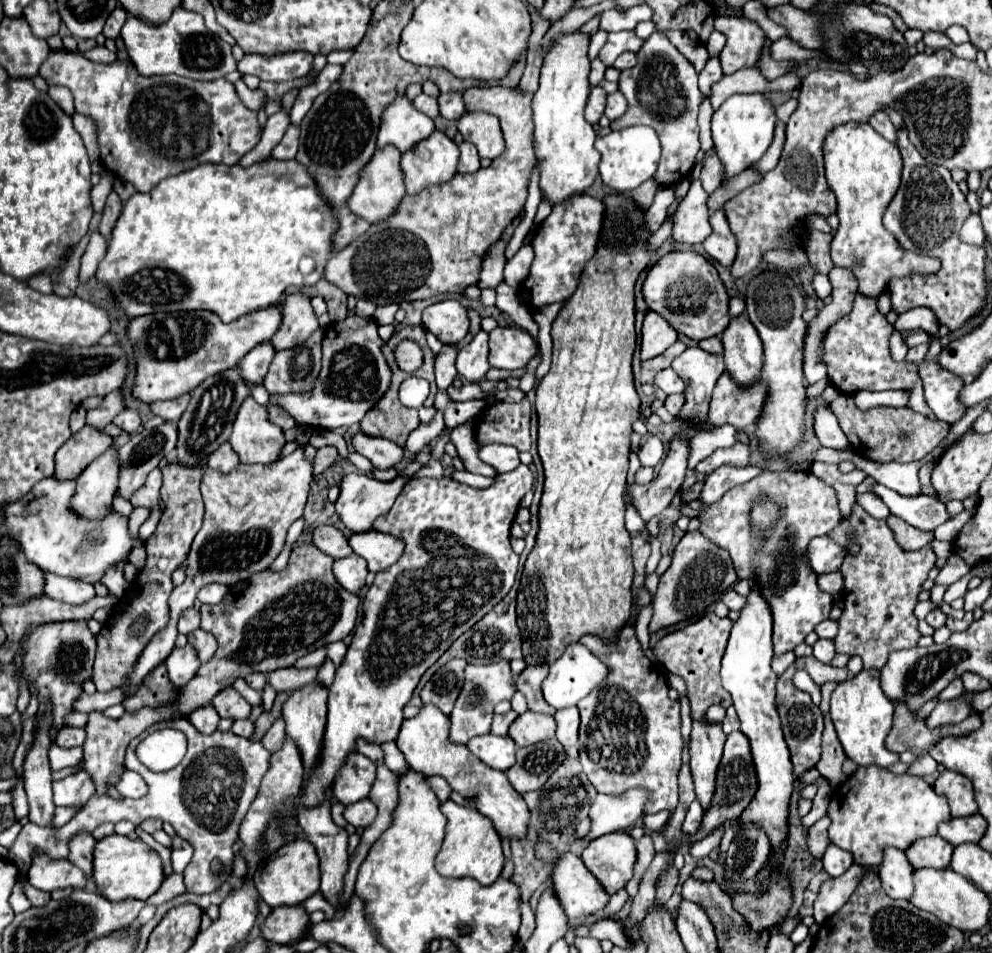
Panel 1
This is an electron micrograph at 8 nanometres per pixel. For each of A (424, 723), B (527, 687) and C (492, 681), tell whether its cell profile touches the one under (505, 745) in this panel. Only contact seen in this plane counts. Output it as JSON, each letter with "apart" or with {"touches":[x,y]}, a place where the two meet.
{"A":{"touches":[482,760]},"B":"apart","C":{"touches":[477,735]}}

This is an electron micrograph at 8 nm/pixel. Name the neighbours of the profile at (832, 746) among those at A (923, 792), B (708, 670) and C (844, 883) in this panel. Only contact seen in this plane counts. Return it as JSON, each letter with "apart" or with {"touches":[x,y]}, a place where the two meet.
{"A":{"touches":[842,782]},"B":"apart","C":"apart"}

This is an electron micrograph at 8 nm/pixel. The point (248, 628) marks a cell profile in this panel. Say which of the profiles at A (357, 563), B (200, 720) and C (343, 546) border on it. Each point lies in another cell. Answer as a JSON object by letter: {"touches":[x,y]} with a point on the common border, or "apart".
{"A":{"touches":[338,581]},"B":{"touches":[200,707]},"C":{"touches":[322,551]}}

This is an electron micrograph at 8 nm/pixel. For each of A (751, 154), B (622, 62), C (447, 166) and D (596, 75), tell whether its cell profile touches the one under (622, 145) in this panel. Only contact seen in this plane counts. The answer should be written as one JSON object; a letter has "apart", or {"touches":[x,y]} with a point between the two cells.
{"A":"apart","B":"apart","C":"apart","D":"apart"}

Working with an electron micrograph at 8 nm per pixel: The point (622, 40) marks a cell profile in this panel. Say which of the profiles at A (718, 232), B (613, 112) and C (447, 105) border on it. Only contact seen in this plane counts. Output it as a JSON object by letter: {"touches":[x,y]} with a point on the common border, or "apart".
{"A":"apart","B":"apart","C":"apart"}

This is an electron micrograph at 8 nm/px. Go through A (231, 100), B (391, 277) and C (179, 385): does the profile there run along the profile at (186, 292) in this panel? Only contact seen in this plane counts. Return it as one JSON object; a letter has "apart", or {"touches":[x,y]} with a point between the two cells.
{"A":{"touches":[185,171]},"B":{"touches":[325,264]},"C":{"touches":[207,310]}}

